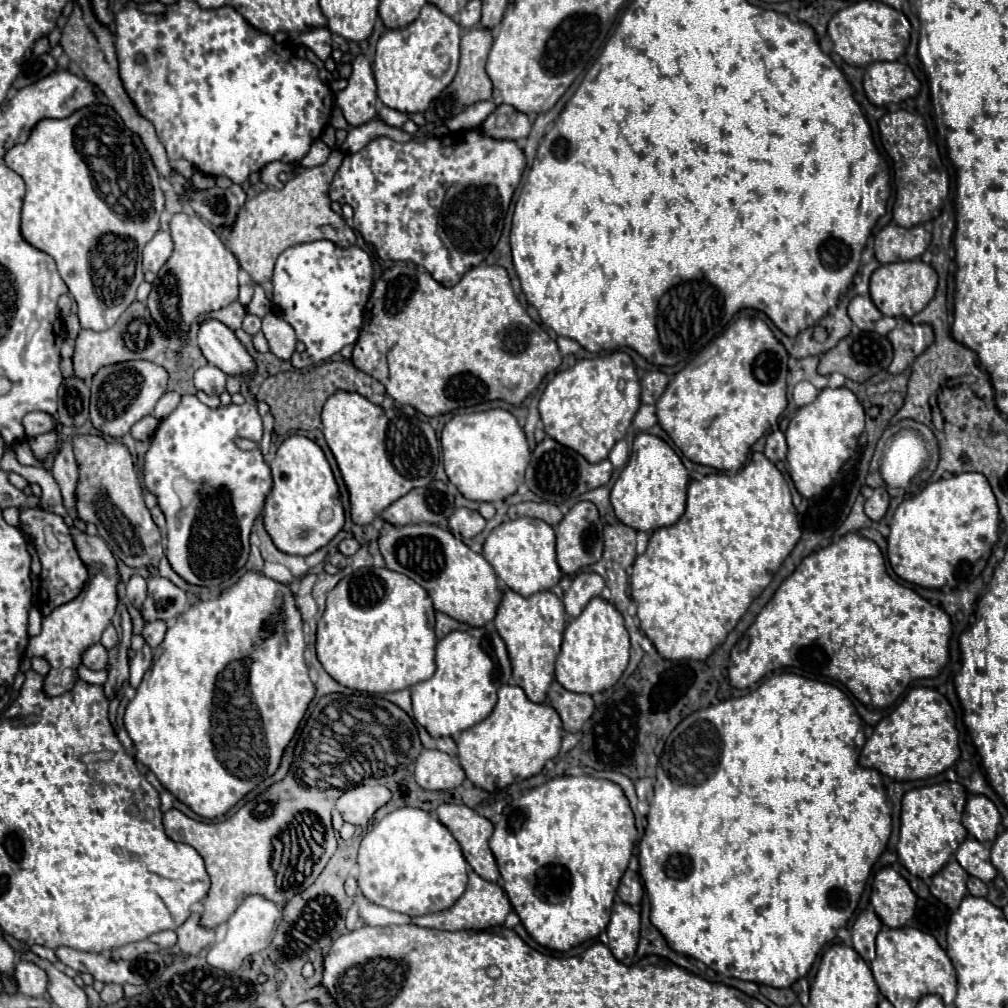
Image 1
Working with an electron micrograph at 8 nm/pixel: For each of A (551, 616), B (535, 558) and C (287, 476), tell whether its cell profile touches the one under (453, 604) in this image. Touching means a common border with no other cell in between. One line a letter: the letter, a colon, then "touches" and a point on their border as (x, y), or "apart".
A: touches (497, 604)
B: touches (491, 566)
C: apart

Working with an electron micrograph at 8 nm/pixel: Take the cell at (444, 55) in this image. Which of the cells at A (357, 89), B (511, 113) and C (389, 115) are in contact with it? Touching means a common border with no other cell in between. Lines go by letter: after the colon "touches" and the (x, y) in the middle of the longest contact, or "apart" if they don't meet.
A: touches (375, 82)
B: apart
C: touches (394, 108)

